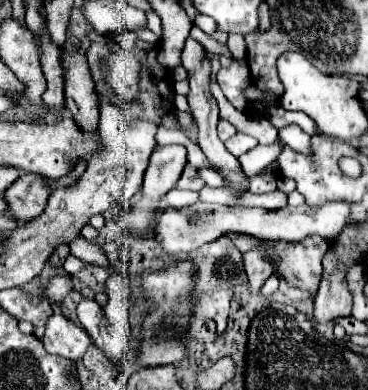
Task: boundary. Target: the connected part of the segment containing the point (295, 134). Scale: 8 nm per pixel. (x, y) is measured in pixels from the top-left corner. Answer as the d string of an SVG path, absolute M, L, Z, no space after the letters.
M285 125L279 129L279 139L287 143L291 149L309 153L309 135L299 125Z

